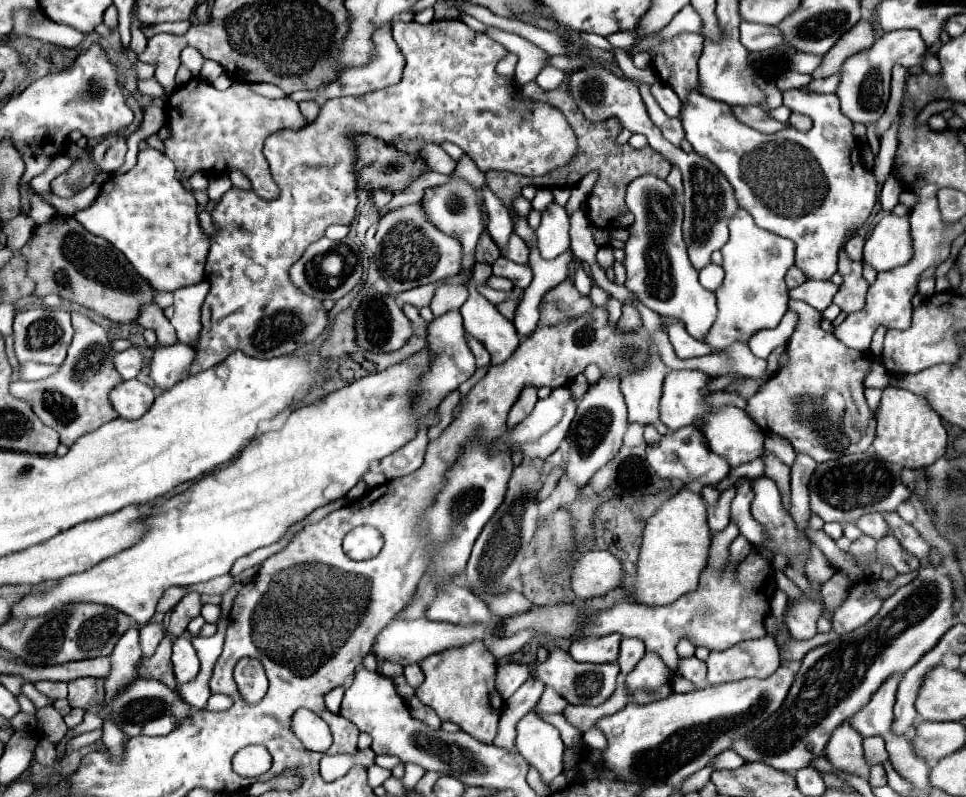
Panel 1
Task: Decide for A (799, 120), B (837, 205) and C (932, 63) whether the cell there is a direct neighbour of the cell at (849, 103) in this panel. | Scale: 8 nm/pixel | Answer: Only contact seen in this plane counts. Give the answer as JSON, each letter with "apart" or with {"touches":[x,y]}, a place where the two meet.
{"A":"apart","B":{"touches":[841,109]},"C":{"touches":[923,55]}}

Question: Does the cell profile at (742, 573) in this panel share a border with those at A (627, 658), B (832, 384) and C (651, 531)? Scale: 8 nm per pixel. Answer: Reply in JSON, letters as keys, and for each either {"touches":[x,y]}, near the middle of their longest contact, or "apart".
{"A":{"touches":[637,637]},"B":"apart","C":{"touches":[678,598]}}

